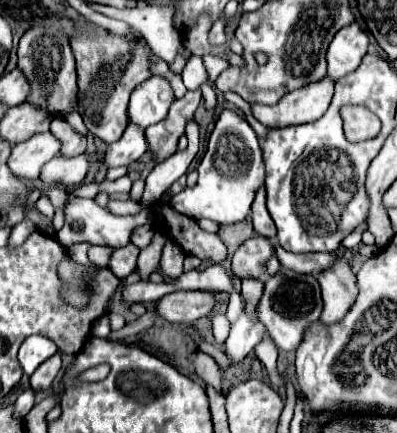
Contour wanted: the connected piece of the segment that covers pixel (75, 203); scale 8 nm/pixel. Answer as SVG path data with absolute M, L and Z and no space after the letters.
M69 192L69 198L67 198L65 206L63 206L63 214L65 214L65 224L57 232L57 238L65 246L73 246L77 242L89 242L89 244L123 248L123 246L127 246L127 242L131 238L131 232L137 226L141 226L141 224L153 224L153 212L151 210L141 210L135 216L115 216L109 210L105 210L103 206L99 206L95 200L81 198L81 196L75 196L71 192Z

